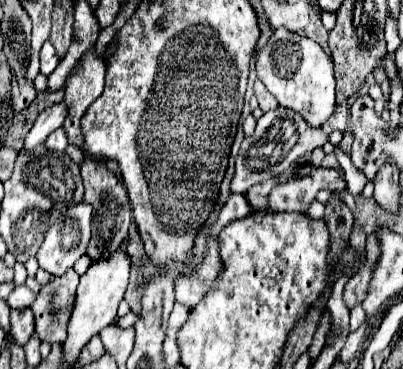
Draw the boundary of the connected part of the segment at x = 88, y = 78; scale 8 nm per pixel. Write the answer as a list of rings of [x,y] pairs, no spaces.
[[[93,50],[85,52],[79,64],[75,66],[75,72],[67,78],[67,90],[65,90],[65,102],[69,104],[69,114],[65,118],[63,128],[67,130],[69,142],[83,148],[83,136],[79,128],[79,120],[83,118],[83,112],[101,96],[105,82],[105,62],[95,56]]]

